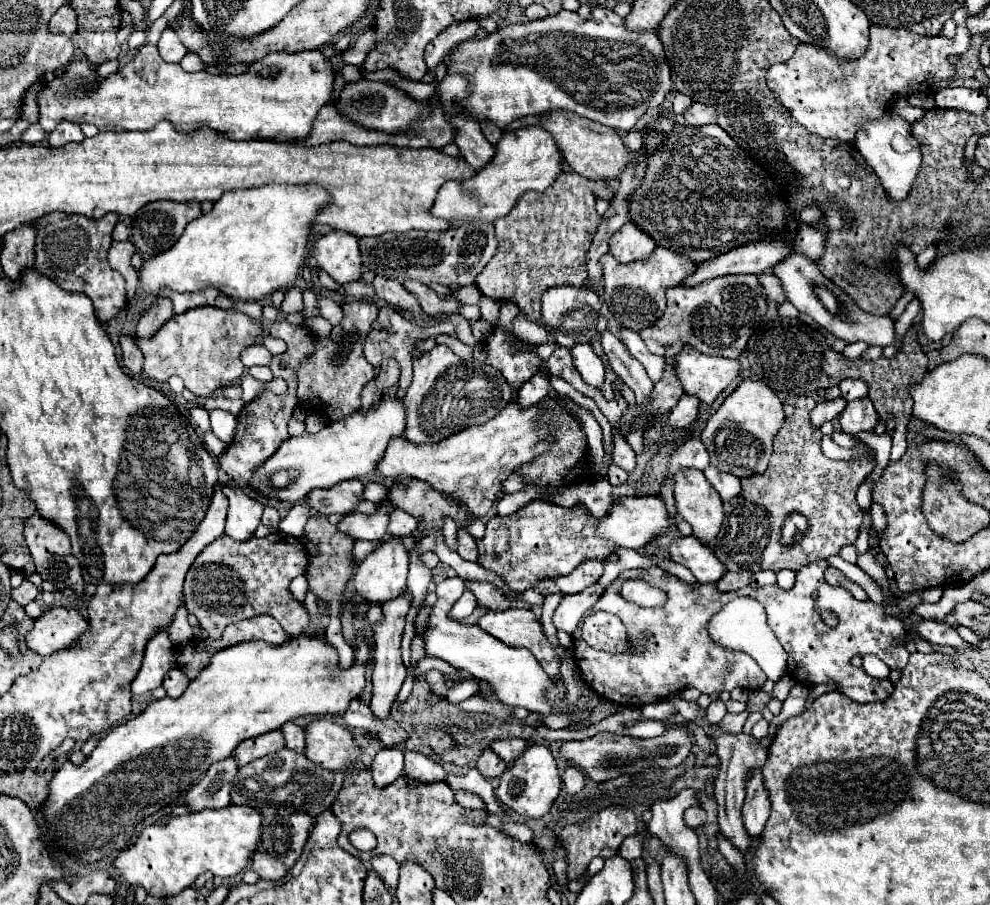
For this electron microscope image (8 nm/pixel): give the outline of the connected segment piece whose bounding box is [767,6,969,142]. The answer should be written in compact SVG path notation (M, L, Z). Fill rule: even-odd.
M965 6L957 9L952 18L956 22L953 40L943 36L919 36L905 28L871 26L869 50L855 62L841 62L827 50L799 44L793 58L769 68L767 86L779 94L781 104L809 132L853 142L861 116L879 118L887 112L891 98L935 92L935 84L955 76L955 68L947 58L951 54L963 54L969 48L969 32L963 26L967 18Z

